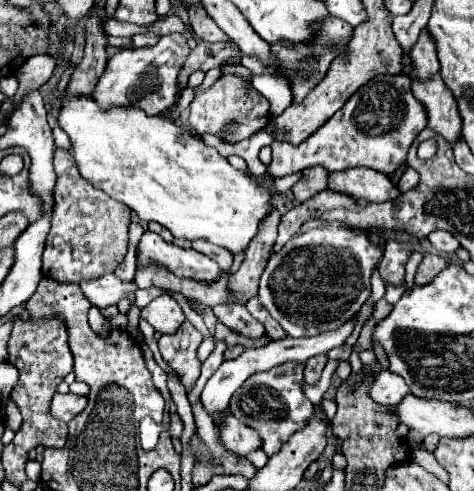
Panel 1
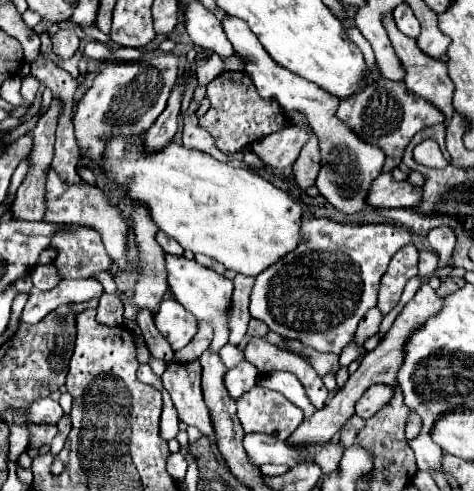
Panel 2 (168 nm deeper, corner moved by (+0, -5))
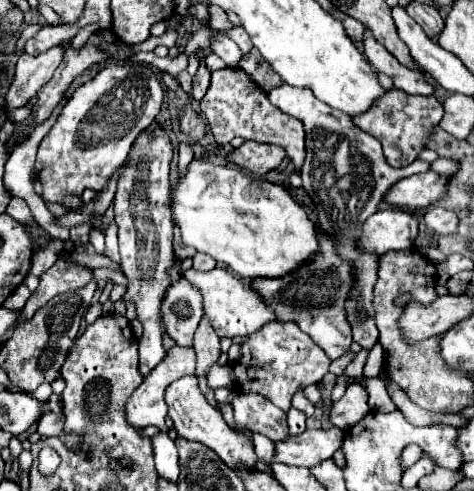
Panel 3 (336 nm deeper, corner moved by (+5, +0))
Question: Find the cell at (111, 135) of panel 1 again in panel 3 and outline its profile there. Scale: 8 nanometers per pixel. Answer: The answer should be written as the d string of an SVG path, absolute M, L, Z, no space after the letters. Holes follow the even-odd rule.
M194 157L188 163L186 173L176 179L172 187L170 211L176 227L180 229L184 245L190 245L196 251L208 253L216 261L226 263L238 277L282 277L318 251L314 223L282 185L254 179L234 167L212 165L202 157Z

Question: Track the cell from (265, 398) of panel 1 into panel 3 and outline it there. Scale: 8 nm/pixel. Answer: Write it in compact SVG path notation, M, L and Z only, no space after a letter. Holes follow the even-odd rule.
M238 393L232 399L234 421L250 431L262 433L272 441L282 441L288 437L286 411L278 409L268 397L260 393Z

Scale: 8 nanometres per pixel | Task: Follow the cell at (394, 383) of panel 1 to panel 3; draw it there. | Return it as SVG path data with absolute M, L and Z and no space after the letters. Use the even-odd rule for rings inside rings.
M352 383L352 385L348 385L344 397L332 405L330 421L336 427L346 431L352 425L356 425L358 421L362 421L362 417L366 417L366 413L370 413L368 393L366 393L366 389L362 385Z

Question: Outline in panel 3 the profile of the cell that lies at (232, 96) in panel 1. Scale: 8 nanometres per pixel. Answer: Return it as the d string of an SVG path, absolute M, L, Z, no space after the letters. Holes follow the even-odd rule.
M224 67L220 71L214 71L212 79L210 79L210 87L208 87L204 99L200 101L200 111L202 111L202 117L208 121L210 131L218 145L226 145L234 137L252 139L258 143L280 145L286 149L296 171L302 169L302 163L306 157L302 121L282 113L276 105L272 105L268 101L266 93L262 89L258 89L258 85L254 85L254 81L250 81L250 77L246 77L246 73L242 69Z

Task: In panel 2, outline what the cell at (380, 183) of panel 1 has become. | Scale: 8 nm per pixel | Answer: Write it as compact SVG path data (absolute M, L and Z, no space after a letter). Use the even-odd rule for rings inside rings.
M383 172L375 182L373 190L369 194L367 204L379 210L391 210L391 208L415 208L421 202L423 190L405 182L393 180L391 172Z

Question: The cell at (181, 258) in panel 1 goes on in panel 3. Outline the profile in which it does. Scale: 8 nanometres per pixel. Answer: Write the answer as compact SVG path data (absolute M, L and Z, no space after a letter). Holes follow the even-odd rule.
M190 267L188 271L182 273L186 281L190 281L196 289L202 293L202 303L204 303L204 313L214 327L218 337L244 337L254 331L258 331L264 323L274 319L274 313L264 305L264 301L252 291L250 285L244 285L236 275L232 275L226 269L212 269L212 271L196 271Z

